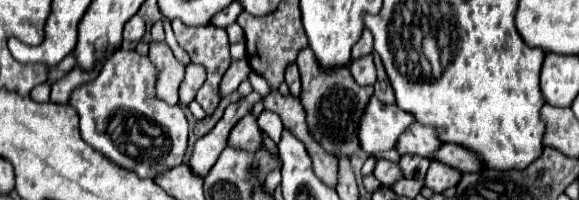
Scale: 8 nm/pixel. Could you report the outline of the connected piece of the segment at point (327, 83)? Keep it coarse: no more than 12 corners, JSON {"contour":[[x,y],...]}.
{"contour":[[297,56],[301,104],[331,154],[359,150],[357,128],[373,86],[349,68],[321,72]]}

